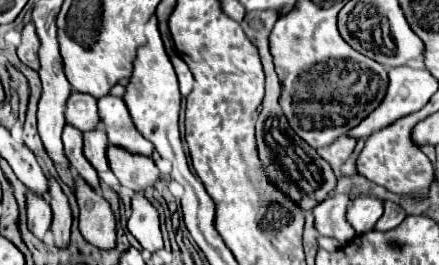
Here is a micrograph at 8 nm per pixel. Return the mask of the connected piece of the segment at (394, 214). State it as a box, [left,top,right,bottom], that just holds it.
[374,200,407,231]

